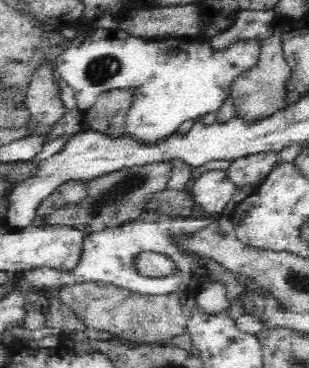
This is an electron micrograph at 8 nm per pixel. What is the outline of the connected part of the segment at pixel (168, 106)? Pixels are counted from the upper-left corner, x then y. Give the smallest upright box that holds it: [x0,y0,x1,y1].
[55,28,261,147]

